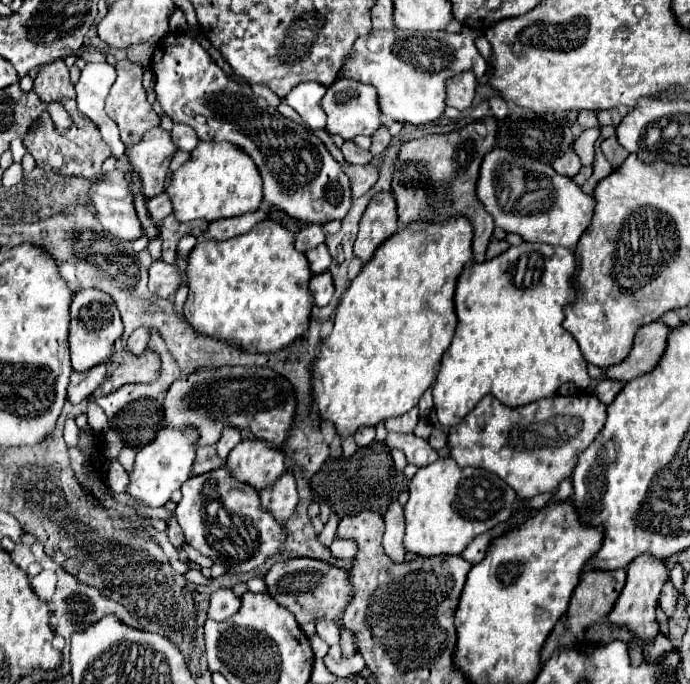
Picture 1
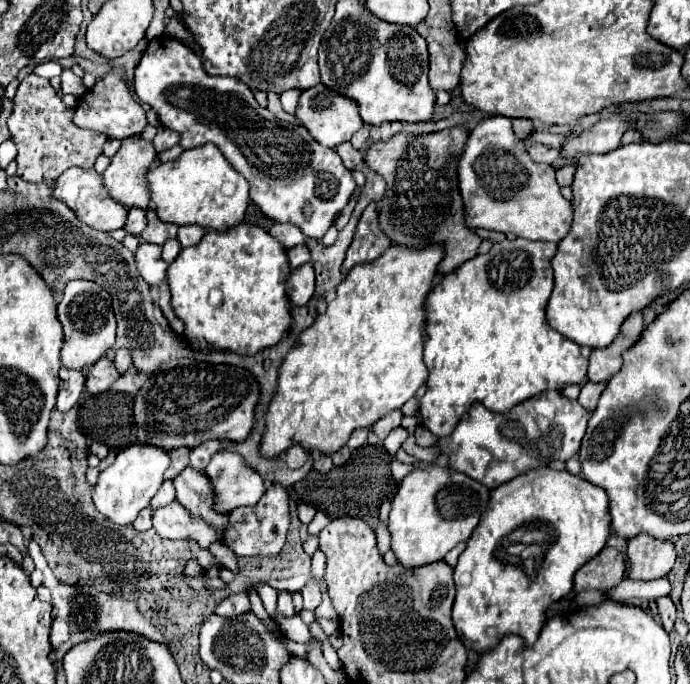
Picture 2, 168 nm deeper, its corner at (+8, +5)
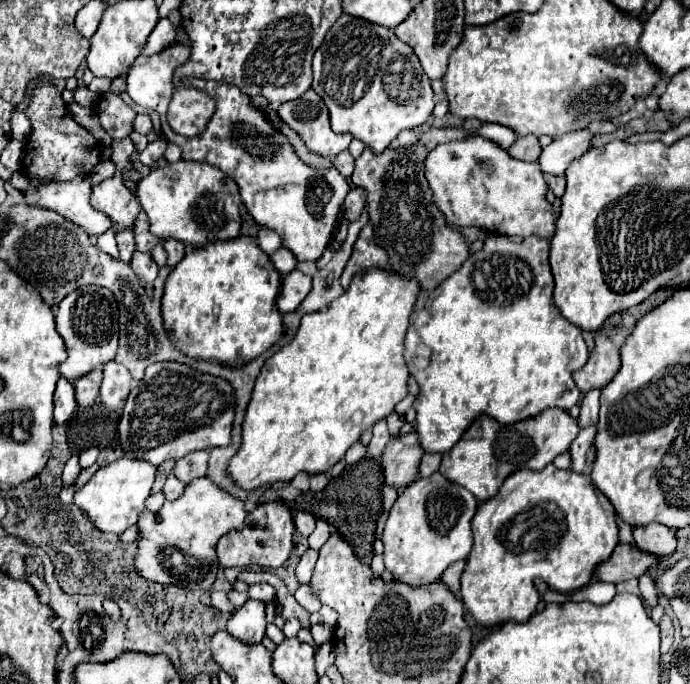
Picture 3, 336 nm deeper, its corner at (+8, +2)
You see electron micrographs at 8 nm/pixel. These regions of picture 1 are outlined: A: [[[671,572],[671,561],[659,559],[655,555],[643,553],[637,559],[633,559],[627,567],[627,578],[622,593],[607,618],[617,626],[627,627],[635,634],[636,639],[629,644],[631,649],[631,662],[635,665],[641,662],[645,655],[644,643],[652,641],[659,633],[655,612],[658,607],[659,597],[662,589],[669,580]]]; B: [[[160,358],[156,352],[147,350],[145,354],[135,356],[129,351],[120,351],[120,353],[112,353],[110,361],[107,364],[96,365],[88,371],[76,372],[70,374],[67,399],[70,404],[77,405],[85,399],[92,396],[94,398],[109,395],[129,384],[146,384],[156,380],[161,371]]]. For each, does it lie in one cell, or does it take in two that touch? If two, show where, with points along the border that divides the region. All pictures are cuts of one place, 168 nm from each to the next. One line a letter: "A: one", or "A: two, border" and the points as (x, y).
A: one
B: two, border (107, 364), (103, 380), (91, 393), (92, 395)

